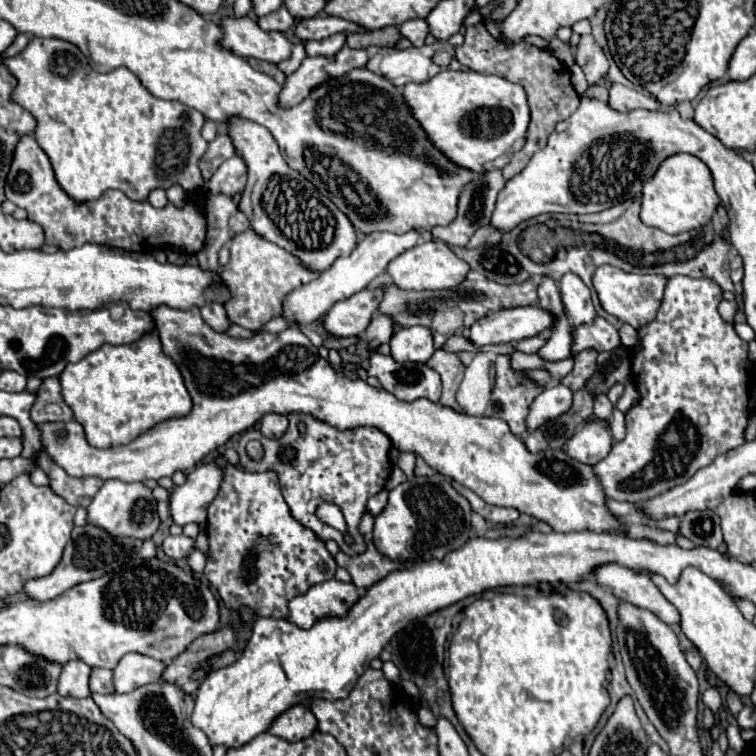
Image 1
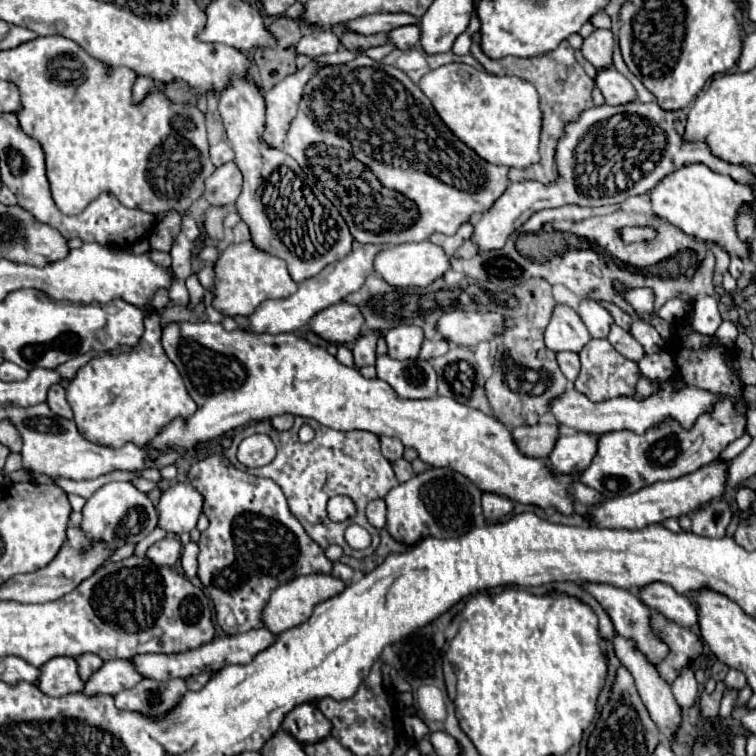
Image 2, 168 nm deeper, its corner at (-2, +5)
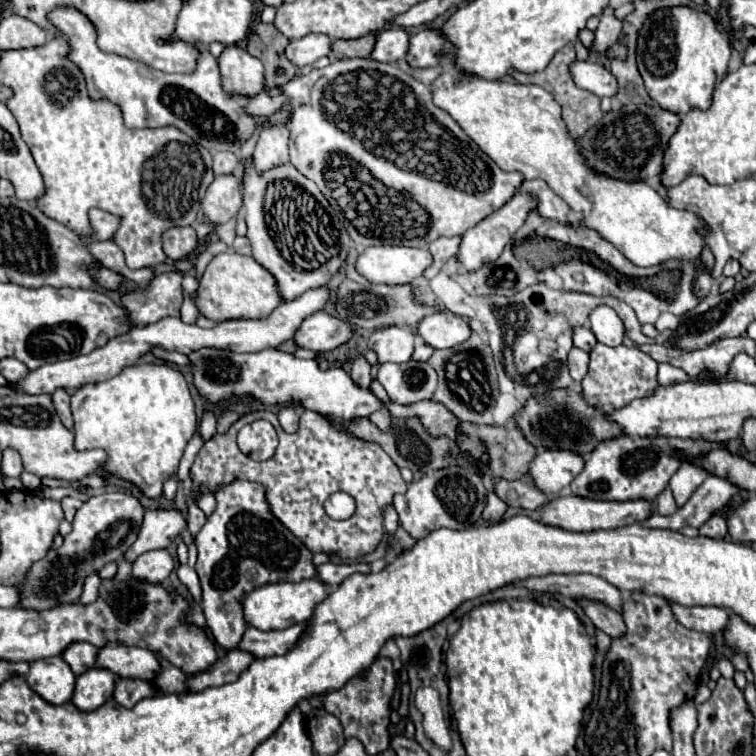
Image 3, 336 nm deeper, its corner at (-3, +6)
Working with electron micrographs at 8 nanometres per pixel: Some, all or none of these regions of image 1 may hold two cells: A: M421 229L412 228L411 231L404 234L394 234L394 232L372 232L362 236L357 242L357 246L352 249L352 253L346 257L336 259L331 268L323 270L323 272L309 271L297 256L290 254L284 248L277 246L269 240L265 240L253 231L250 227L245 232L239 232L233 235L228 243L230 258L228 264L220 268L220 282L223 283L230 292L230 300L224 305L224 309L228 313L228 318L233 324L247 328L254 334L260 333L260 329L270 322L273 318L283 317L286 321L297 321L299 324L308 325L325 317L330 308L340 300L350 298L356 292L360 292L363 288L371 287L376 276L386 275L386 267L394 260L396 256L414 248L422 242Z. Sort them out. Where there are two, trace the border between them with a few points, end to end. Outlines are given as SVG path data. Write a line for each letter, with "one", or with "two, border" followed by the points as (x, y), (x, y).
A: two, border (319, 273), (314, 279), (294, 289), (285, 298), (283, 302), (283, 316)

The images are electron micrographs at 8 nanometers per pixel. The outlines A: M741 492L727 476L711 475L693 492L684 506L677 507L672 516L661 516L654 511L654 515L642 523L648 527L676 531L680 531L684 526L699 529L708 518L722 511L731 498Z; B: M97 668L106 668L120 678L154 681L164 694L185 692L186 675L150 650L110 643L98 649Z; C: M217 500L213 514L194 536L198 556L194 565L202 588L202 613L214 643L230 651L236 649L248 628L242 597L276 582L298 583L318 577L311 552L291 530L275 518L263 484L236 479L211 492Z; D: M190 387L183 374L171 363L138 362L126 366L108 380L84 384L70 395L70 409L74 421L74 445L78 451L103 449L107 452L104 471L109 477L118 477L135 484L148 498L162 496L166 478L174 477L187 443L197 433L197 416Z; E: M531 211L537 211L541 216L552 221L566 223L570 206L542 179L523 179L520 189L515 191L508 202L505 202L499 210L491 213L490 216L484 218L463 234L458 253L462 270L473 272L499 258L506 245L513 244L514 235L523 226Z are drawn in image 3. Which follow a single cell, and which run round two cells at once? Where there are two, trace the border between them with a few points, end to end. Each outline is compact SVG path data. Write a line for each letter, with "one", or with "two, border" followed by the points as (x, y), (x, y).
A: one
B: two, border (158, 657), (162, 672), (154, 681)
C: one
D: one
E: two, border (519, 189), (534, 195), (537, 201), (536, 210)

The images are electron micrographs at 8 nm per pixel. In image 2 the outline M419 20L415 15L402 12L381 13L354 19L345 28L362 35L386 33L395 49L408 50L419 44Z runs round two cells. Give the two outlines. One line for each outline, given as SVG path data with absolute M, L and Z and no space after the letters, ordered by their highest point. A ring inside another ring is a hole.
M381 13L366 15L350 21L345 27L349 31L361 33L362 35L372 35L374 33L390 33L390 31L403 27L403 25L417 25L419 18L406 13Z
M403 25L388 33L390 43L398 50L408 50L417 46L420 41L420 29L417 25Z

